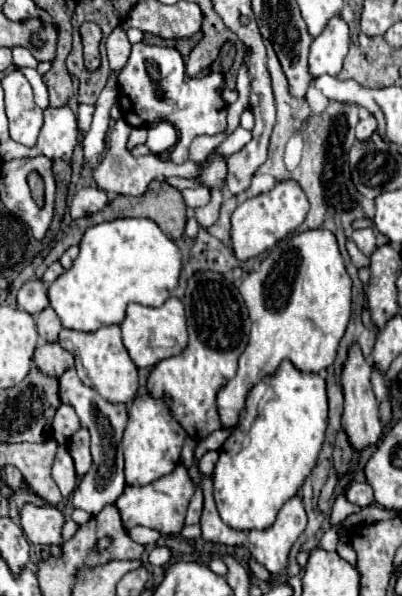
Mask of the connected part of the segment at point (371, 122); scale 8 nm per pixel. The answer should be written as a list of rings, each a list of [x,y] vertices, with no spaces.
[[[368,115],[368,117],[360,119],[360,123],[358,123],[358,127],[356,127],[356,137],[358,137],[360,141],[368,141],[374,131],[376,131],[376,119],[374,119],[372,115]]]

